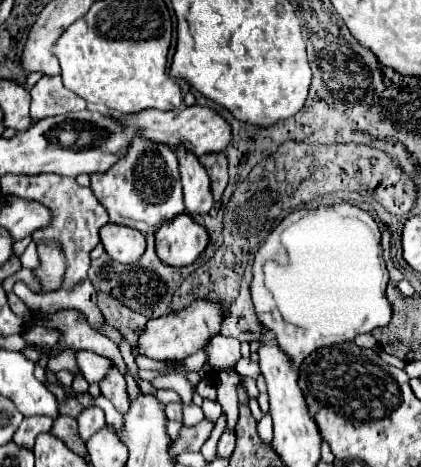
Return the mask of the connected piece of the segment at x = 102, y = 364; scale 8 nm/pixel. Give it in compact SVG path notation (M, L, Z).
M78 350L76 352L76 362L78 362L78 368L82 370L82 374L86 376L86 380L90 384L98 382L104 376L104 370L108 370L108 358L98 356L90 350Z

